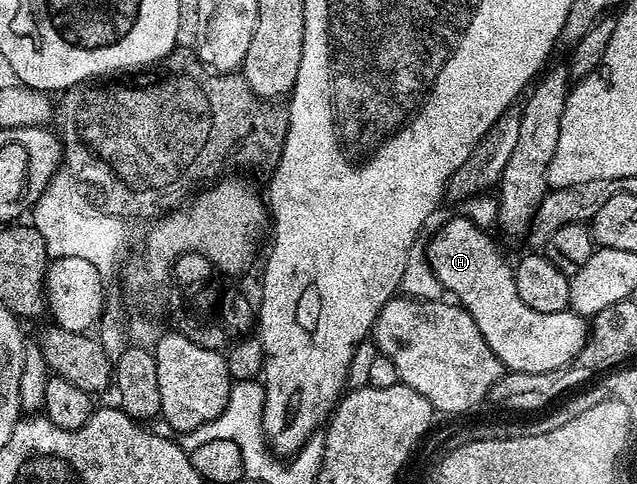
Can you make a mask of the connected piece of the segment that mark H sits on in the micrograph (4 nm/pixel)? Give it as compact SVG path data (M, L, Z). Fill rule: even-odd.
M452 216L438 233L427 239L428 263L430 268L434 268L434 276L438 276L441 287L447 293L449 290L453 294L451 297L472 317L474 324L478 324L478 332L482 332L486 344L490 344L494 356L498 356L501 367L518 374L539 376L556 374L571 362L573 365L579 359L580 349L588 342L590 326L585 315L576 314L570 308L543 314L522 304L522 296L518 296L516 291L513 267L504 263L504 258L490 235L492 234L487 229L476 227L470 219Z

